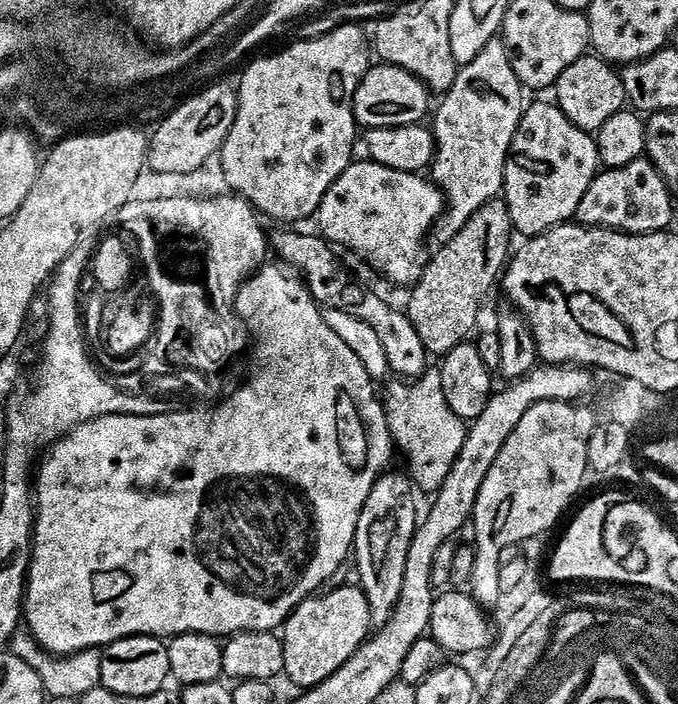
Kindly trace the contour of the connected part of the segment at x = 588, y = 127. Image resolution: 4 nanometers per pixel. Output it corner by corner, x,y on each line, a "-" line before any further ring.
586,54
581,60
574,62
574,66
562,70
558,82
554,85
555,92
554,103
556,107
562,109
566,118
570,118
570,122
574,122
574,126
578,126
583,132
599,133
600,128
606,126
606,122
610,122
610,118
614,118
614,114
623,112
626,108
624,82
621,73
607,60
595,54

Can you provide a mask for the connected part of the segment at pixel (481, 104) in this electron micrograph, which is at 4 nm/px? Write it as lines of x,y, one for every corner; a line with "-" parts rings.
497,38
486,45
482,54
472,64
465,64
457,71
454,86
441,99
444,101
441,102
440,109
437,112
435,109
436,154
430,165
430,176
446,197
446,211
438,228
441,241
451,240
458,234
458,230
462,230
462,226
466,226
466,222
475,212
503,193
506,162
512,151
512,143
516,141
520,119
524,117
526,107
524,95
526,95
525,89
514,74
514,66
504,41

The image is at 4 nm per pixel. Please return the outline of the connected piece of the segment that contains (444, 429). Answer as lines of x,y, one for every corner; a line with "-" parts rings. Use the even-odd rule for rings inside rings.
430,368
419,380
396,380
388,390
384,413
395,447
407,454
410,475
421,492
437,493
453,468
466,438
469,425
454,414
442,390
439,369

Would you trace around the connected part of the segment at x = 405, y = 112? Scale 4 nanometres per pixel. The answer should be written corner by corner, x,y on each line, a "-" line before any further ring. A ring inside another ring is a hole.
383,62
377,63
377,65
377,68
376,65
369,67
352,99
357,125
361,129
371,130
374,128
401,128
427,121
427,116
428,119
430,116
428,87
417,76
398,66

